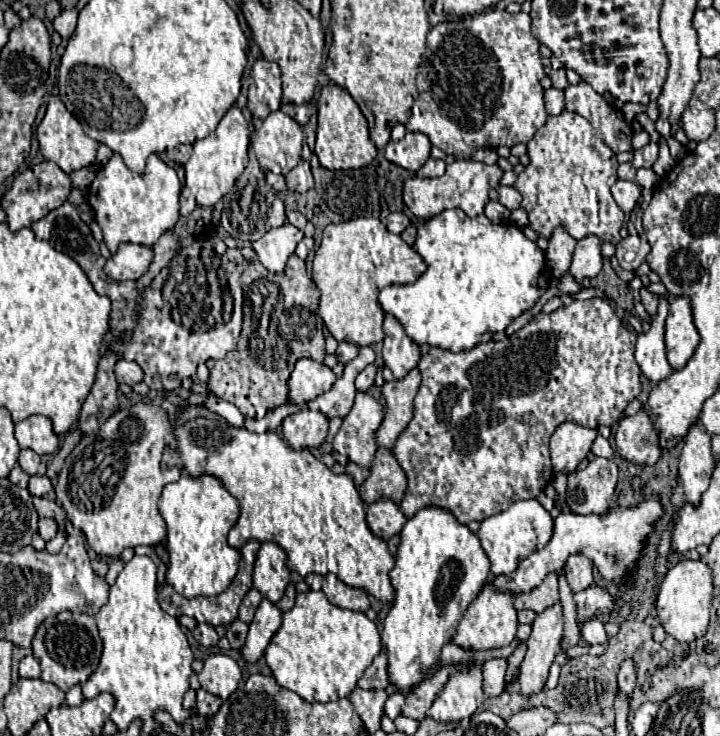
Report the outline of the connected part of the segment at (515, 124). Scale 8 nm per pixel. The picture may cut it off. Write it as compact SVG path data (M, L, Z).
M489 9L459 21L439 23L427 35L427 51L417 73L419 97L415 99L413 115L405 127L407 131L427 135L431 145L455 159L471 159L481 147L495 149L499 145L513 147L517 143L529 143L547 119L541 87L543 77L539 41L531 35L531 17L527 13L509 15L503 9Z

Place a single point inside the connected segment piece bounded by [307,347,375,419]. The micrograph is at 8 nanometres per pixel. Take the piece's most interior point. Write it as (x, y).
(337, 402)

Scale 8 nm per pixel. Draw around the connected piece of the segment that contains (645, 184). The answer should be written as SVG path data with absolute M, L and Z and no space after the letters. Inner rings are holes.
M637 169L635 183L643 189L653 189L655 183L657 183L657 175L653 173L653 169Z

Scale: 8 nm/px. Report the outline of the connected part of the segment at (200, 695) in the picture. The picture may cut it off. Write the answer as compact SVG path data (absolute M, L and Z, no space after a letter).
M205 689L197 691L197 711L203 713L203 717L207 717L207 719L213 717L219 711L219 707L221 707L221 699L219 697L207 693Z

